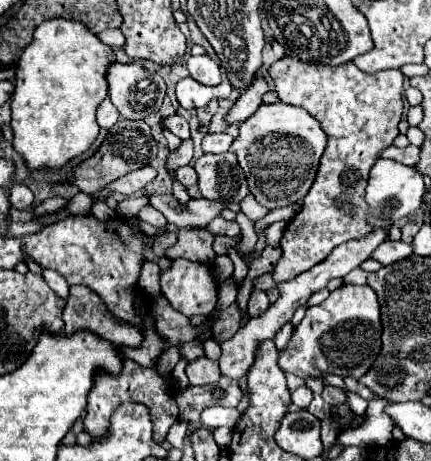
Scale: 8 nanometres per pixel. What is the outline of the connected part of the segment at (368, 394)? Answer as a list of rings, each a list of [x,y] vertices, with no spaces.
[[[343,376],[343,382],[345,382],[345,386],[347,386],[349,390],[359,392],[363,398],[367,398],[367,400],[371,400],[371,398],[373,398],[373,392],[371,392],[371,390],[367,390],[363,384],[359,384],[359,380],[353,380],[351,376],[349,376],[349,378],[347,378],[347,376]]]

